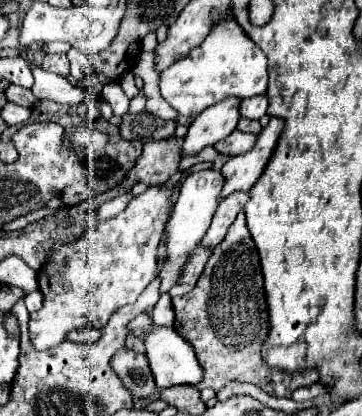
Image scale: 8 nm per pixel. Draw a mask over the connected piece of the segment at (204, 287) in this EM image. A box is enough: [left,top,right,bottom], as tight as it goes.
[173,211,319,397]

